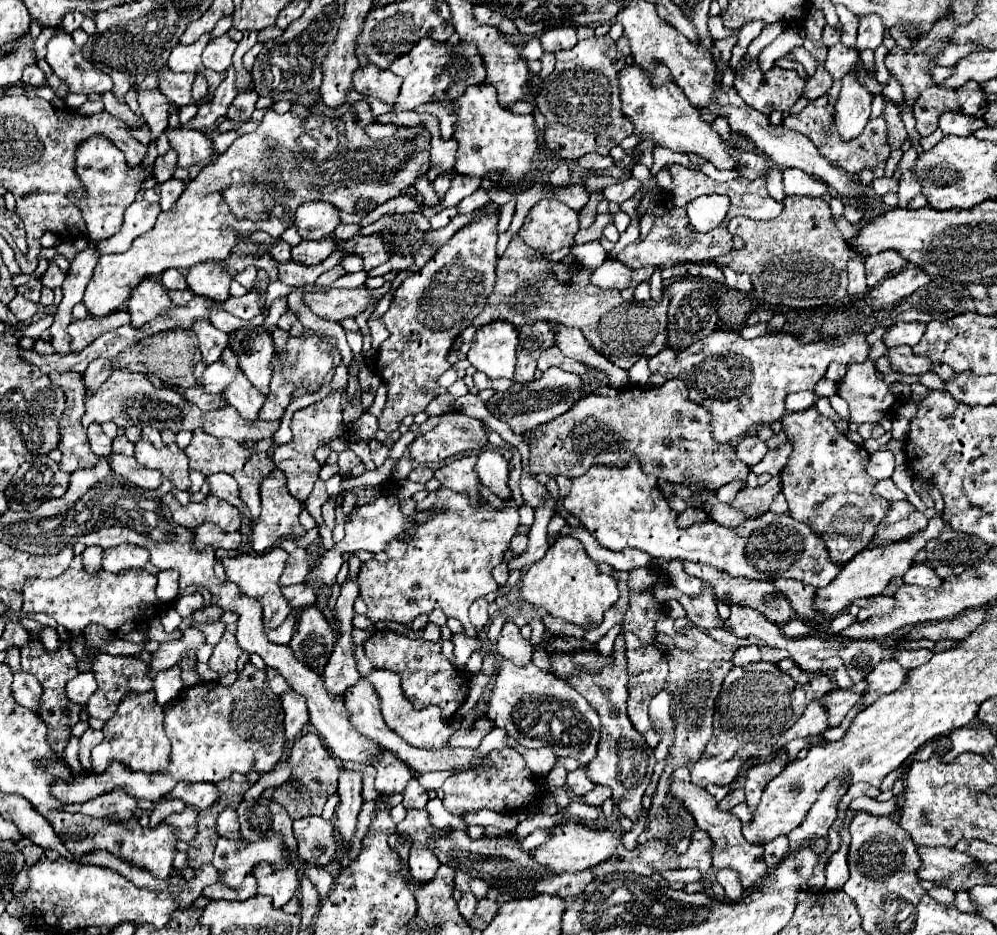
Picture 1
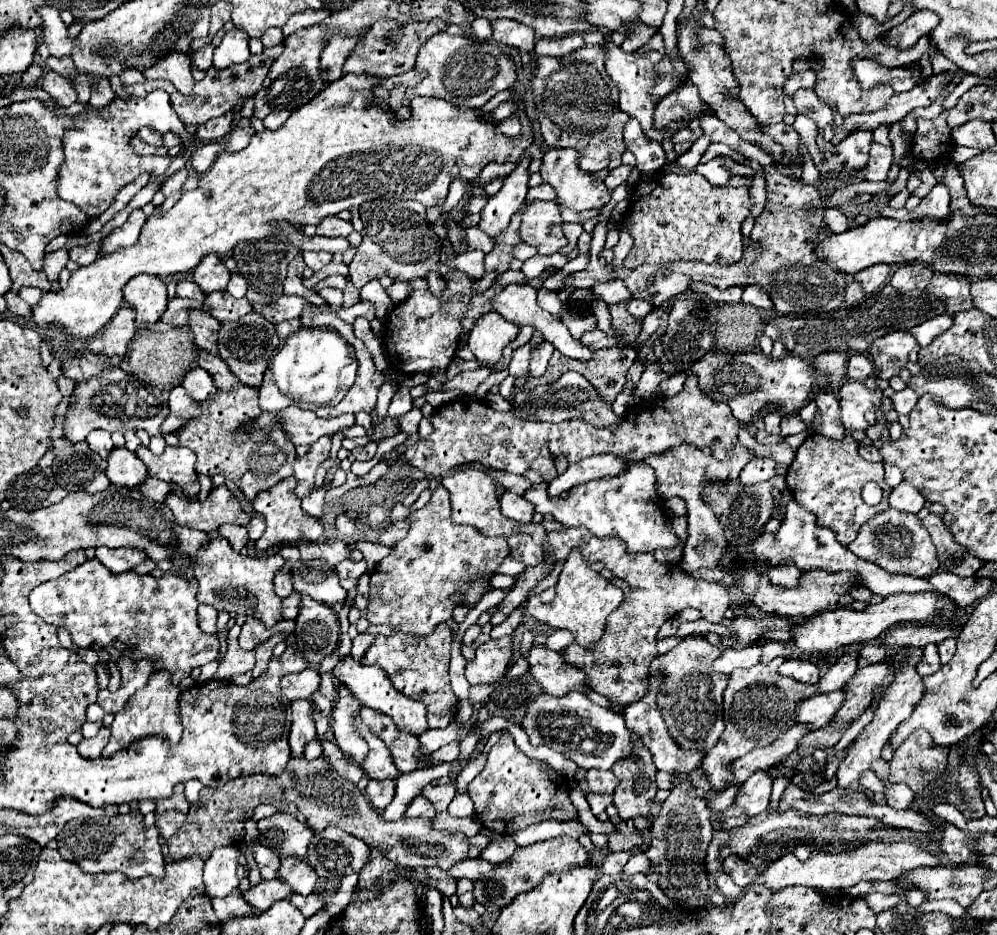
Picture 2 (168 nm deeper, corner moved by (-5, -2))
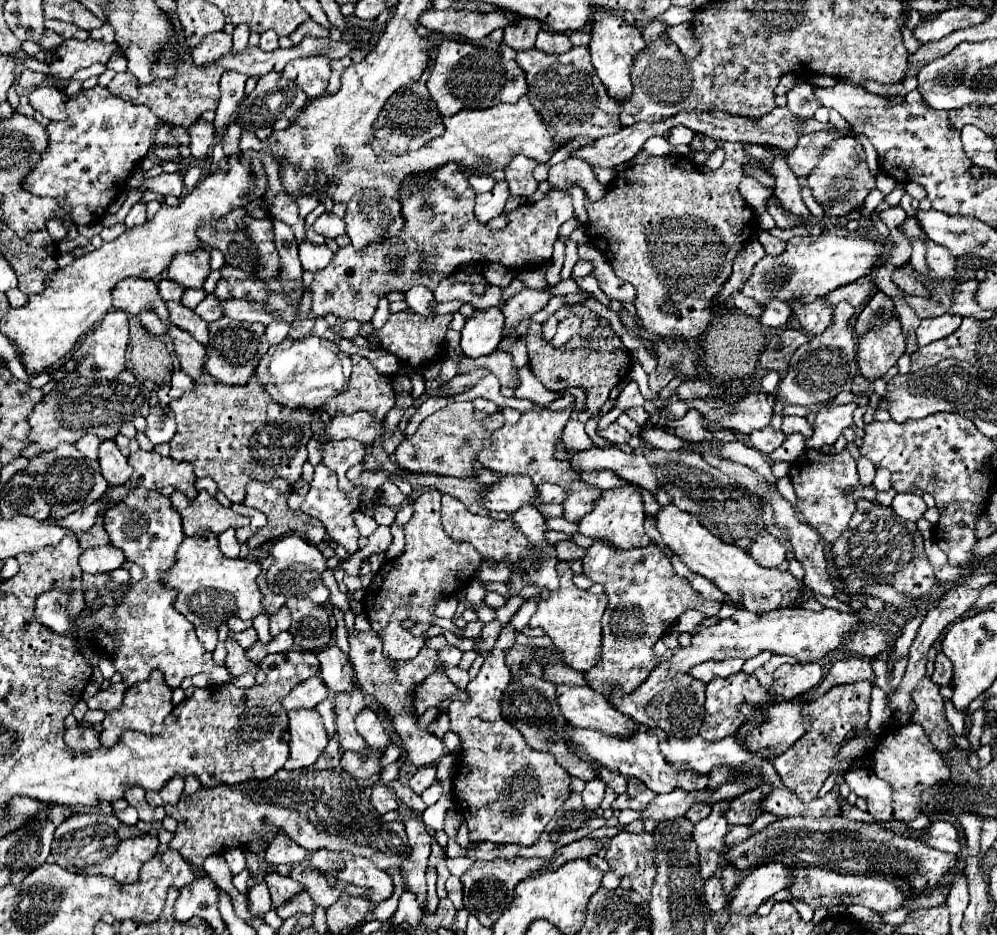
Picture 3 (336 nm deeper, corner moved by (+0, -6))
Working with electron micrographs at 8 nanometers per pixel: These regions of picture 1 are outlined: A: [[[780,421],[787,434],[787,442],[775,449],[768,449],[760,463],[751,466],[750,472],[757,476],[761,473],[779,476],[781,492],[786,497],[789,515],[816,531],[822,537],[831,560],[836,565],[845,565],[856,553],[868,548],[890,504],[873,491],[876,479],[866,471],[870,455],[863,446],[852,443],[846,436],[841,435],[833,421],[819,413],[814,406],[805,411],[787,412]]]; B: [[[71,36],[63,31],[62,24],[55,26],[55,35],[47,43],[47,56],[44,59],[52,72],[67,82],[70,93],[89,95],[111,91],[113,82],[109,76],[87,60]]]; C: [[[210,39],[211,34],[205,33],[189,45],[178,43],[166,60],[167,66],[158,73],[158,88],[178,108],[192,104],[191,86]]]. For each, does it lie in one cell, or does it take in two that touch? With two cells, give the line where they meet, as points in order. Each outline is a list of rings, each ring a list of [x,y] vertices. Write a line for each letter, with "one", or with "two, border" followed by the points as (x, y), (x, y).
A: two, border (789, 439), (793, 448), (792, 452), (779, 475)
B: one
C: two, border (166, 66), (172, 71), (195, 73)

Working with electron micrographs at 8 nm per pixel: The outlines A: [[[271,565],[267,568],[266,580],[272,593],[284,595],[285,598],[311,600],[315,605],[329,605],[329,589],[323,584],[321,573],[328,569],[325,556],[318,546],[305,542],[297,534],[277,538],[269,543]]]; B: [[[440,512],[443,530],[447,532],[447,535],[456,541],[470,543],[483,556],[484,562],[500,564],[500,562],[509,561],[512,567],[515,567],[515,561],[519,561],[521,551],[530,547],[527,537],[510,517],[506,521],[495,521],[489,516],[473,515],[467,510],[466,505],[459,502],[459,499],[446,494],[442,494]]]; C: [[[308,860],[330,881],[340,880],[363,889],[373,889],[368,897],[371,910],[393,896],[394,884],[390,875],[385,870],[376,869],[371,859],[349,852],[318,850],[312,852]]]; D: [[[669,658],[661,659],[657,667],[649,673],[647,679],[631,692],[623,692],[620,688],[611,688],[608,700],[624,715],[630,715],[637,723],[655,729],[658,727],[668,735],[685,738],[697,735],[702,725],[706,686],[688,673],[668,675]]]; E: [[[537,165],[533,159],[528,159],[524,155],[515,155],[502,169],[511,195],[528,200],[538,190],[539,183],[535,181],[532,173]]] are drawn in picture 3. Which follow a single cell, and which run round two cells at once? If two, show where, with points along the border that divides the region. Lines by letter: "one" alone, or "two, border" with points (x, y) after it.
A: one
B: one
C: one
D: one
E: one

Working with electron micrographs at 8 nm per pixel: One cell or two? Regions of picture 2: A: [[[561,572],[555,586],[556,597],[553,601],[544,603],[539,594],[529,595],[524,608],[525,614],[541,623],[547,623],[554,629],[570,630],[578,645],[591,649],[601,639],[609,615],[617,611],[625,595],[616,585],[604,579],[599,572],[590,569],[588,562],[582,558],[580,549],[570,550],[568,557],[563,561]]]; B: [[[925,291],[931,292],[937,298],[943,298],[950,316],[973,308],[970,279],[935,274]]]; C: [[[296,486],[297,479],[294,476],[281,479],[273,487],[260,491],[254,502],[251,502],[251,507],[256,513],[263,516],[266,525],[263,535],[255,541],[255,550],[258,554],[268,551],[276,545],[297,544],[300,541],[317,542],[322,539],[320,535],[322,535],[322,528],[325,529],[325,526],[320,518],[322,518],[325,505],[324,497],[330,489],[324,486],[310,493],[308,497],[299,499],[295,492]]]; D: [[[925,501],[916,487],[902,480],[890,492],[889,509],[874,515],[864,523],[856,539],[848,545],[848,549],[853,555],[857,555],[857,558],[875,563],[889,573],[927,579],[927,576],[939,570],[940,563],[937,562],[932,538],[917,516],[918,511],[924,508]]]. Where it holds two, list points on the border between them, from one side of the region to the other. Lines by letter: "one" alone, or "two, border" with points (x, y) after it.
A: one
B: one
C: two, border (301, 499), (299, 501), (300, 506), (312, 517), (316, 517), (319, 520)
D: two, border (889, 508), (903, 511), (916, 514)

